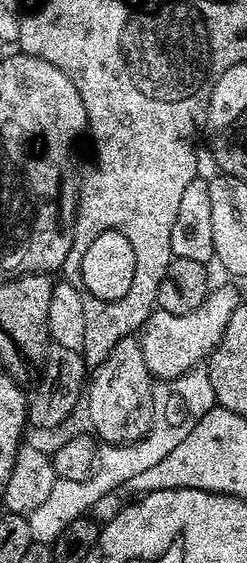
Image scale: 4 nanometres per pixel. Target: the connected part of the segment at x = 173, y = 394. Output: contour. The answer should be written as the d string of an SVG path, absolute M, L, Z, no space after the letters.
M204 369L187 371L171 382L157 382L152 389L152 400L154 401L152 420L148 432L139 441L104 443L99 448L95 470L88 480L68 481L57 478L54 489L46 497L46 501L26 517L34 543L52 544L58 533L62 533L62 529L70 525L70 521L83 519L91 512L94 501L98 501L102 493L110 493L110 489L122 485L122 481L134 477L134 473L143 473L144 470L153 467L157 461L162 461L162 457L166 457L166 453L171 453L178 446L178 441L182 441L186 433L190 433L190 429L194 429L194 425L202 421L205 413L217 406L210 377Z

